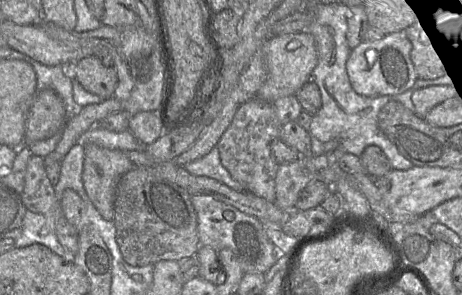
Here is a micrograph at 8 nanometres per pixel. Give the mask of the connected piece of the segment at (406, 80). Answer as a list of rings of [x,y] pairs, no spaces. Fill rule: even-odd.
[[[404,30],[384,35],[379,40],[364,40],[351,50],[346,64],[347,74],[354,91],[362,96],[377,97],[401,94],[417,80],[411,61],[411,42]]]

